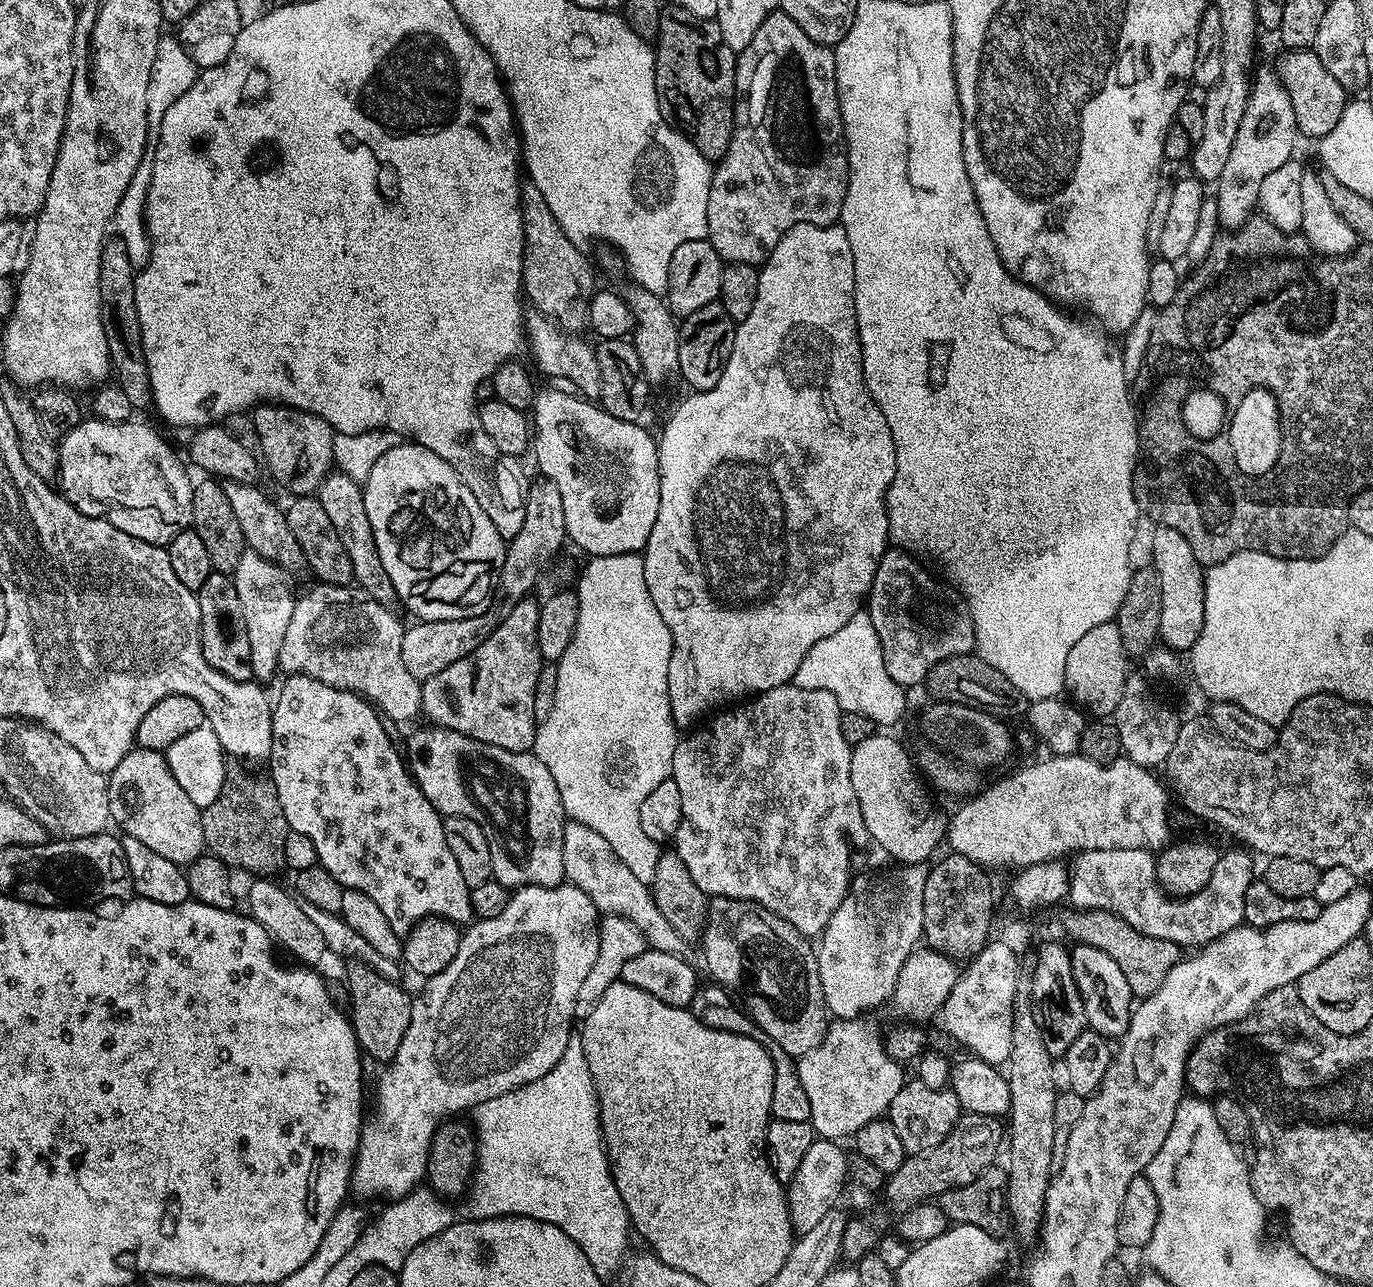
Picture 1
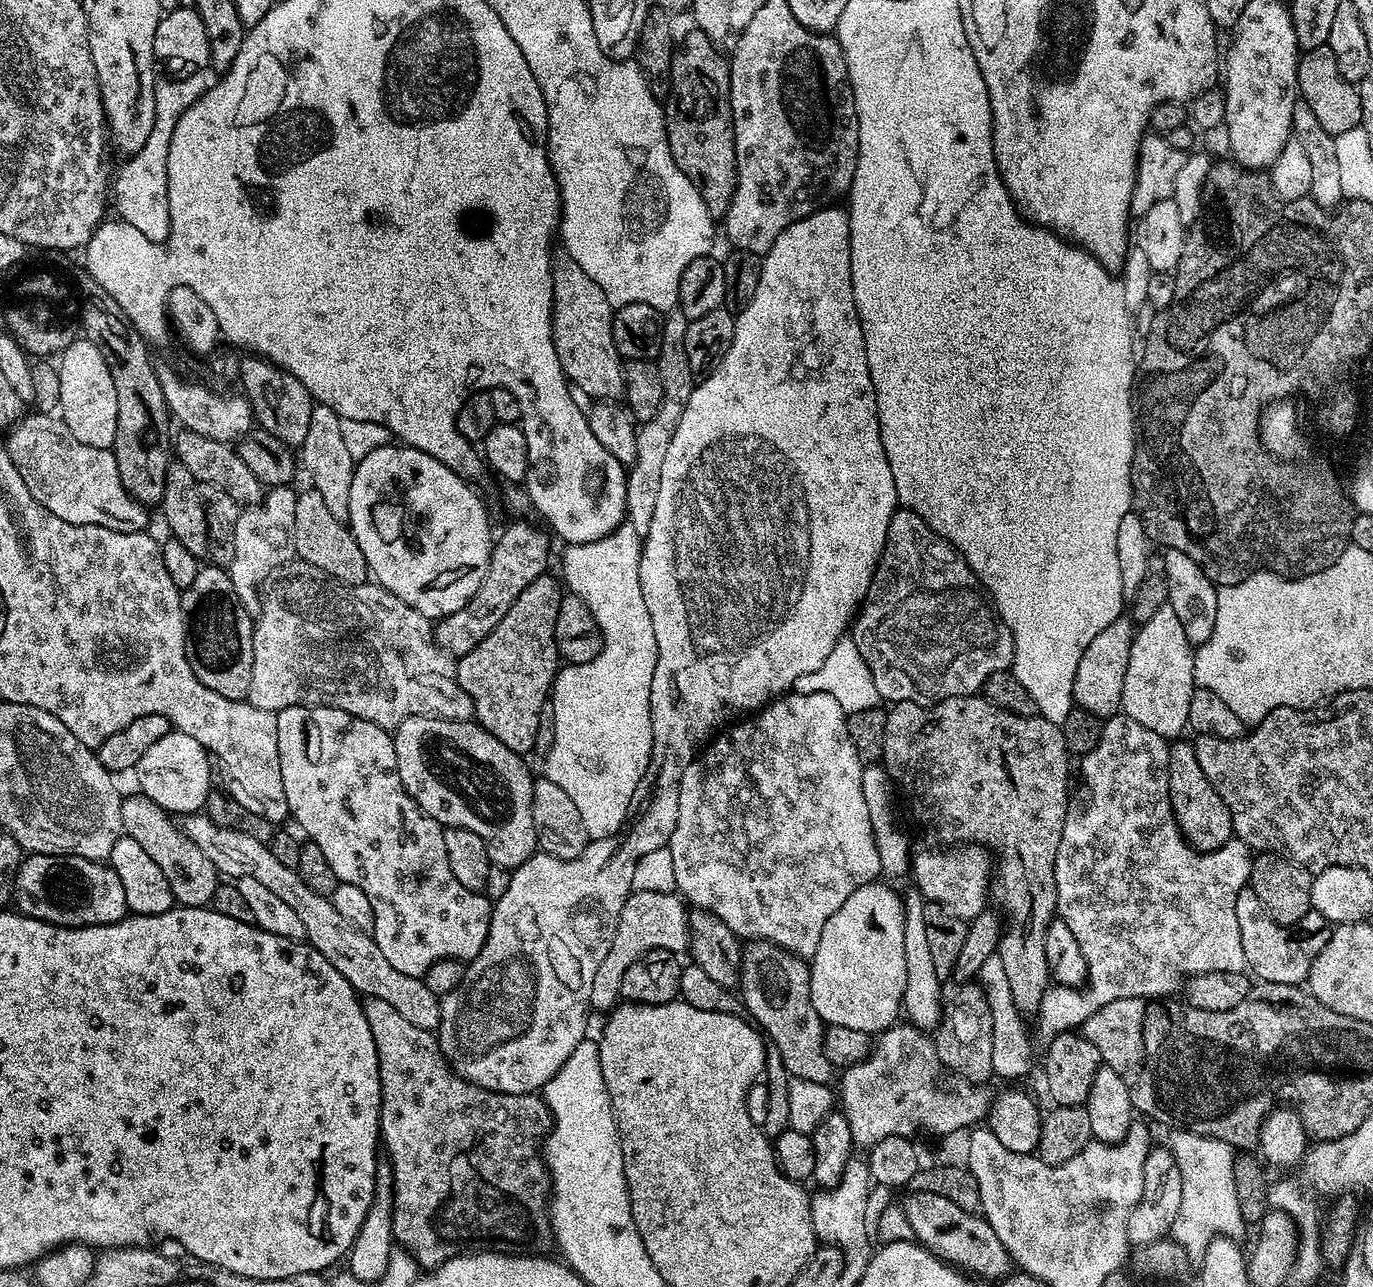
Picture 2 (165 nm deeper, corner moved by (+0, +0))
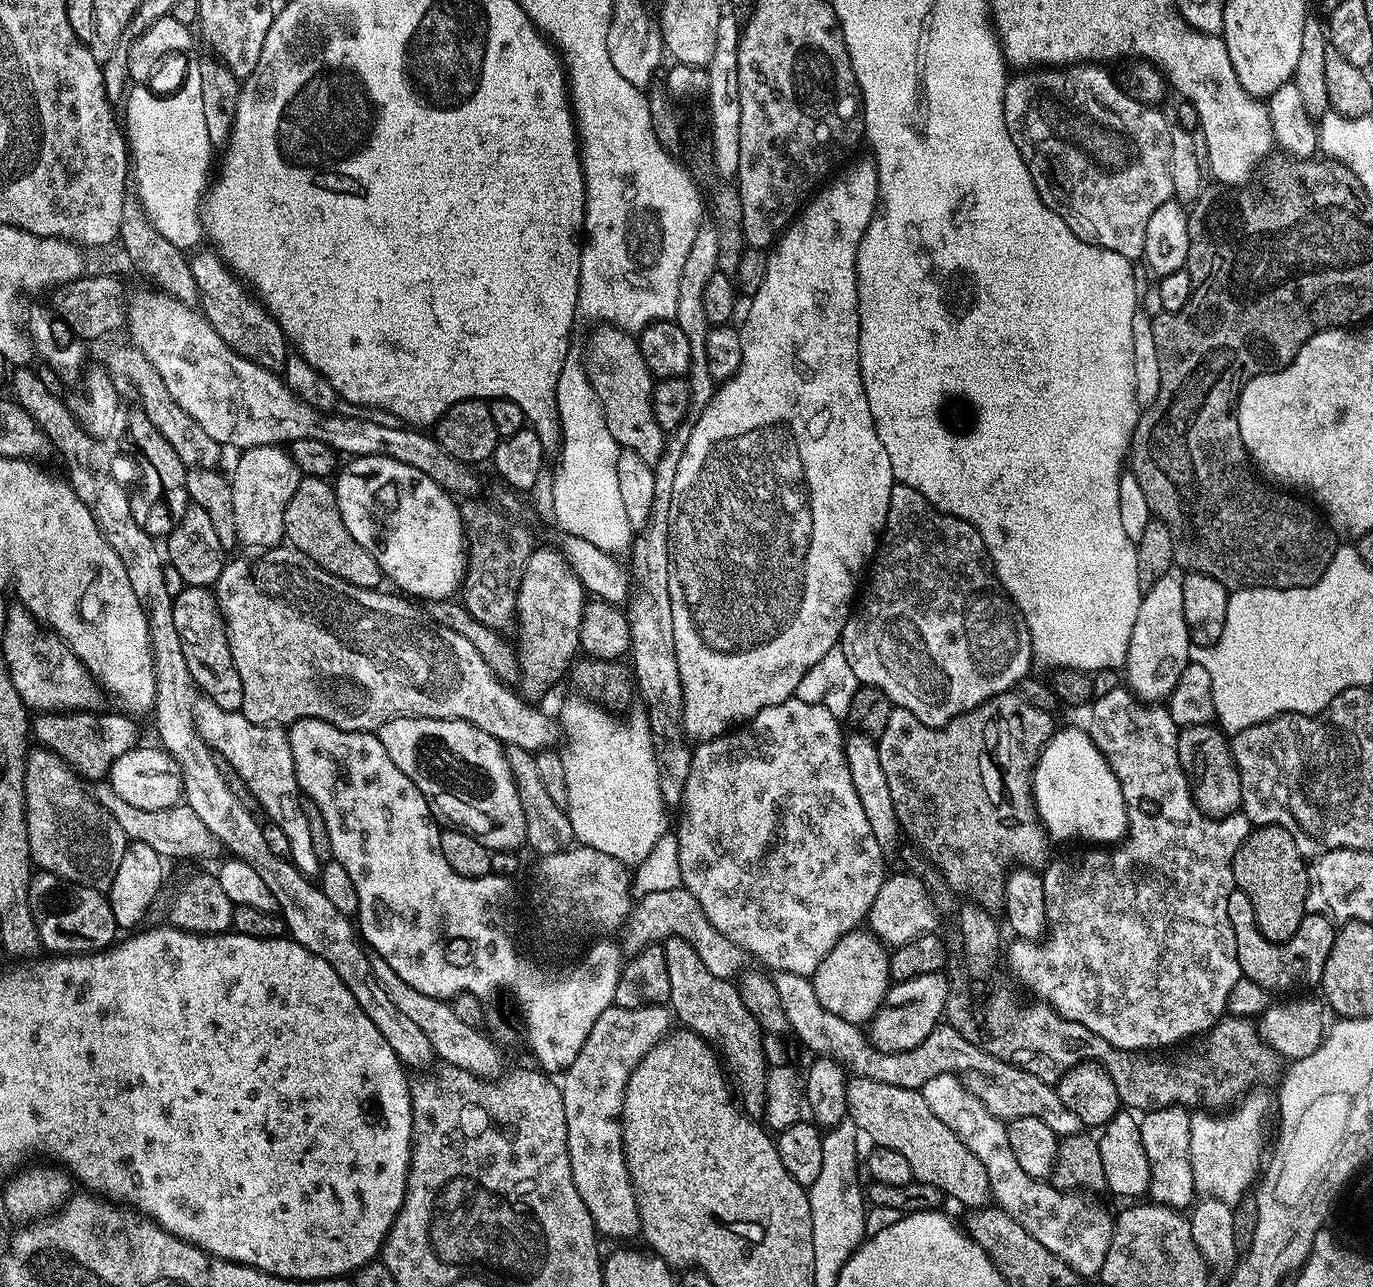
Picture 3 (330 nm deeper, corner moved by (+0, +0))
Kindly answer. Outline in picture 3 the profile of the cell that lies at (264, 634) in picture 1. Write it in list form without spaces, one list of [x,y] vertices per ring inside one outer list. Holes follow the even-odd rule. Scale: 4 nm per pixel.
[[[267,444],[257,448],[245,448],[239,453],[236,469],[230,472],[234,494],[234,526],[241,545],[257,549],[277,547],[285,539],[284,515],[294,490],[298,490],[302,473],[291,455],[283,447]]]

